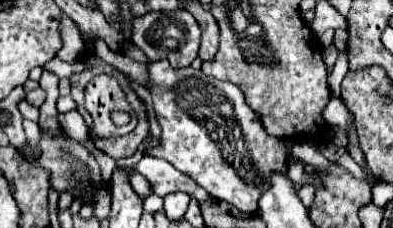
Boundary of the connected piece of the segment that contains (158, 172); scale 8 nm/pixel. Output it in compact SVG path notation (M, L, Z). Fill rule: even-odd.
M148 153L142 155L142 159L136 165L136 171L142 173L152 183L154 193L160 195L160 197L166 197L168 193L184 191L192 199L196 199L198 205L212 199L206 189L202 189L198 183L194 183L194 179L190 179L188 175L182 175L180 171L176 171L176 167L170 165L168 161L152 157Z

